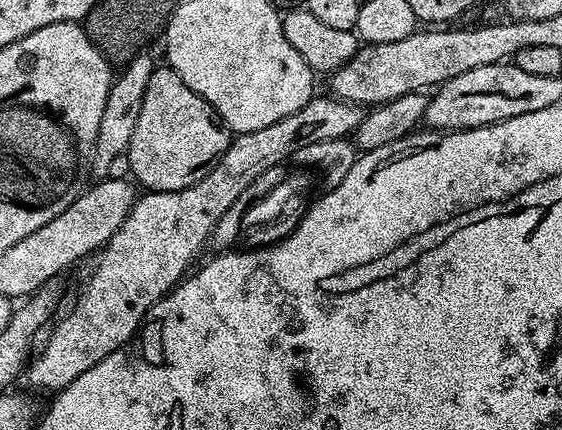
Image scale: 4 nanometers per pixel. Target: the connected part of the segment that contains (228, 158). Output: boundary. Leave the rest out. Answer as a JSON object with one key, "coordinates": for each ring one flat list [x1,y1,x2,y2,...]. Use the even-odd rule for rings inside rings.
{"coordinates":[[326,93,321,95,310,99,308,105,304,105,304,109,296,109,296,113,288,113,288,117,280,117,280,121,272,125,264,125,264,129,252,129,235,134,220,161,216,161,214,168,204,173,204,177,200,177,196,185,188,185,188,189,146,191,139,194,134,200,133,209,120,225,118,232,106,242,101,251,97,252,90,276,87,277,86,283,78,287,74,308,62,320,59,318,53,324,54,332,47,337,42,352,39,355,37,352,29,360,24,371,24,379,38,391,57,393,63,391,72,381,76,381,80,373,104,361,108,353,120,349,138,332,139,327,149,316,152,305,159,303,182,282,190,269,188,268,190,262,201,253,202,246,213,236,216,221,220,221,220,217,228,213,232,201,236,201,236,197,240,197,240,193,244,193,244,189,248,189,248,185,252,185,252,181,256,181,260,173,293,160,296,149,304,149,304,145,353,136,362,123,363,108,357,103,345,103,343,99,333,98]]}

